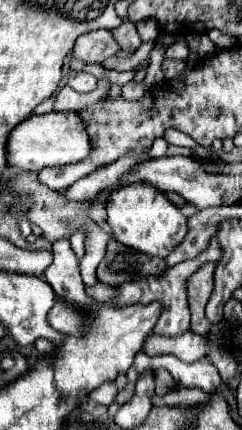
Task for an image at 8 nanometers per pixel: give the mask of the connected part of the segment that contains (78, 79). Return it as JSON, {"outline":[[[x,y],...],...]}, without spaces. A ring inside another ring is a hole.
{"outline":[[[70,71],[68,73],[68,87],[72,87],[78,93],[90,93],[96,89],[98,79],[86,71]]]}

